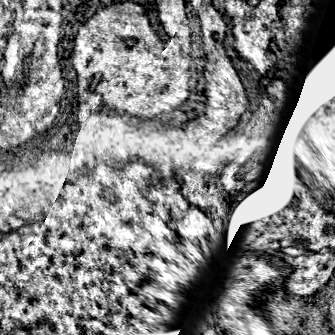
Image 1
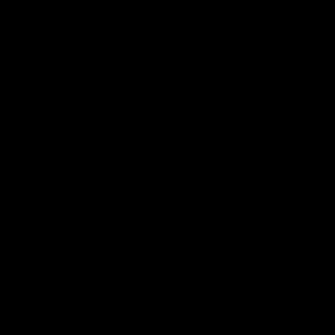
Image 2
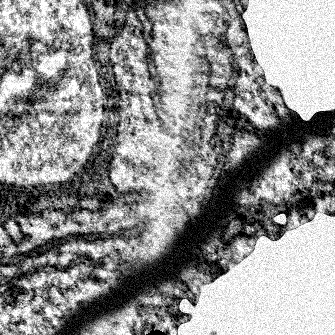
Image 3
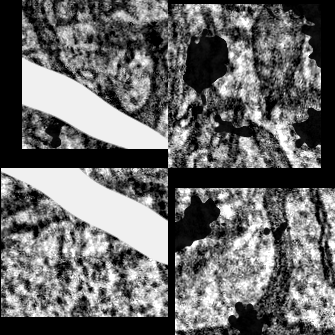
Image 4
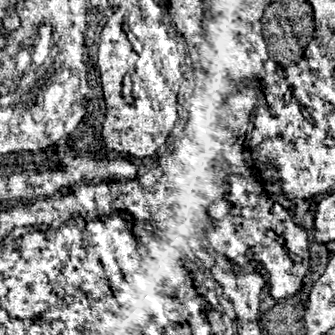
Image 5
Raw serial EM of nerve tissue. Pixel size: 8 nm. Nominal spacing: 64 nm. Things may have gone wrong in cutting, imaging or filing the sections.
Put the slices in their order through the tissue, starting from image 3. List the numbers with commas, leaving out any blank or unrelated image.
3, 4, 5, 1

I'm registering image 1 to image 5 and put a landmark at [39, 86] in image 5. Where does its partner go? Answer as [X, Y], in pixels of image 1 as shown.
[13, 84]

